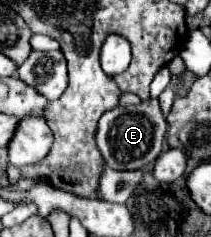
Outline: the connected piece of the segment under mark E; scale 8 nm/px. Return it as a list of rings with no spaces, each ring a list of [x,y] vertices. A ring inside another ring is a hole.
[[[156,98],[144,100],[136,106],[116,106],[102,114],[96,130],[96,146],[104,162],[114,170],[142,170],[152,164],[162,152],[166,134],[166,118]]]

